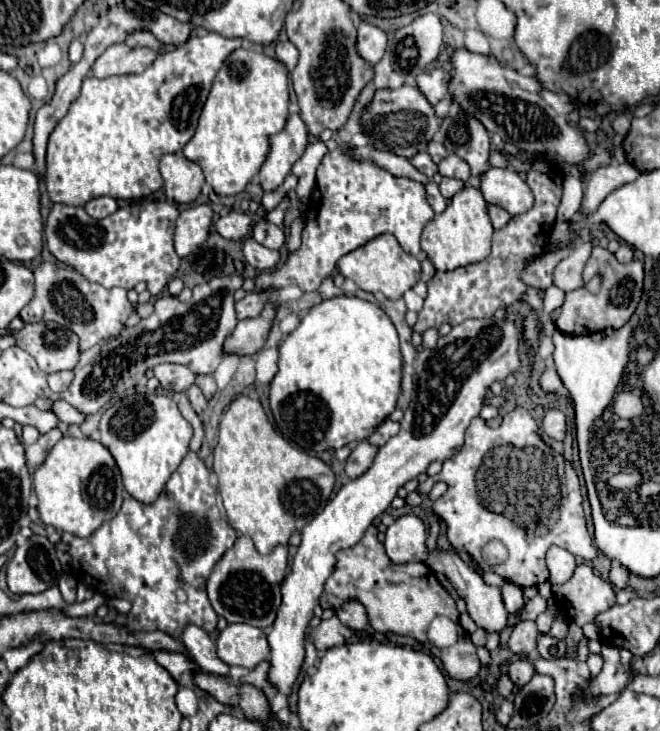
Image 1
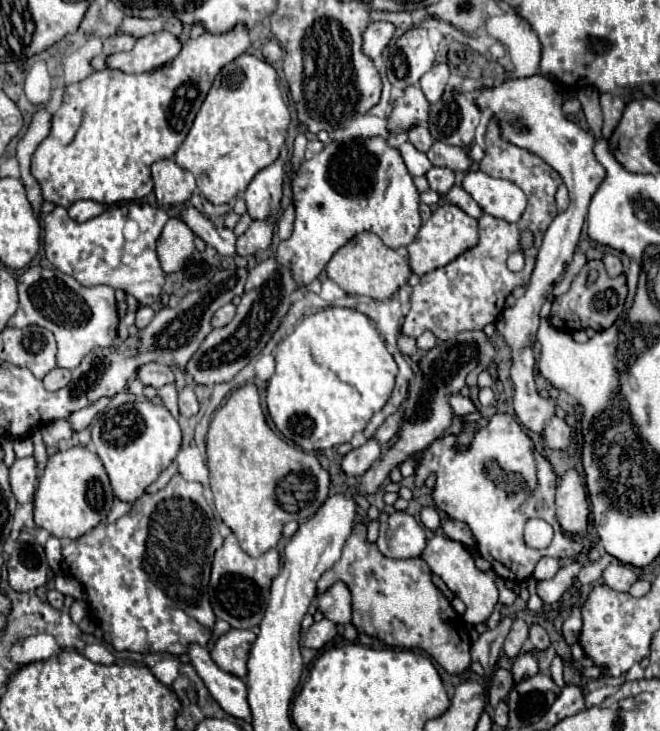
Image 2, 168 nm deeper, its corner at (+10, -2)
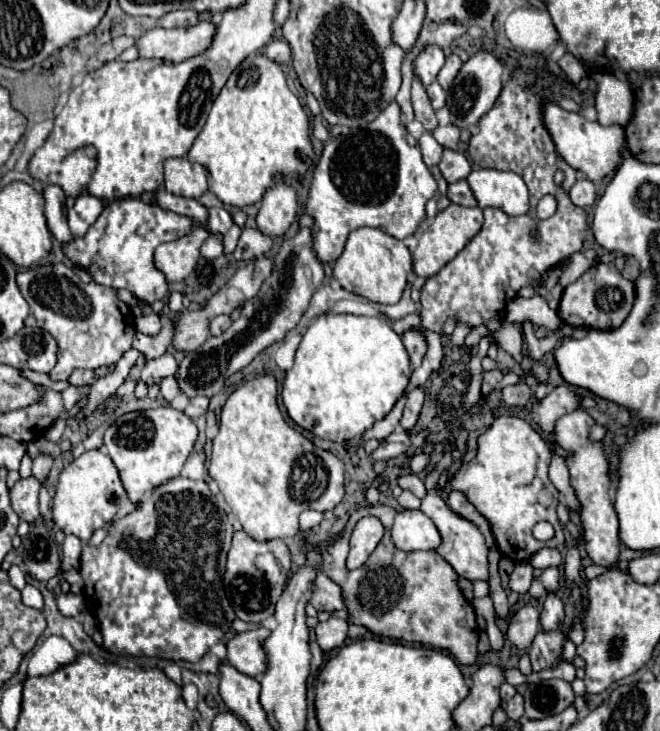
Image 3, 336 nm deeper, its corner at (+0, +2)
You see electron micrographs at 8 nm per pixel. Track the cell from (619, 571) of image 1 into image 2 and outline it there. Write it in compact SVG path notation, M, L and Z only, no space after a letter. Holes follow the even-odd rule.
M614 562L614 564L610 564L610 566L604 570L604 582L606 582L612 590L628 592L630 584L636 582L636 574L632 572L632 566Z

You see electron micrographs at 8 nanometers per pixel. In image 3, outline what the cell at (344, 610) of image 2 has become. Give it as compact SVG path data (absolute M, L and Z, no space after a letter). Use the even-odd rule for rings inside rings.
M322 570L316 572L314 592L312 592L310 604L316 610L328 610L328 612L334 612L334 610L342 610L344 608L340 586L336 582L332 582Z

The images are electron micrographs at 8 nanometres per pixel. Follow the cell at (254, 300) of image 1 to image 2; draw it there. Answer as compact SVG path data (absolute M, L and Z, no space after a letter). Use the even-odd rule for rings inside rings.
M232 302L226 304L226 306L222 306L222 308L214 314L214 318L212 318L212 326L214 326L214 328L222 328L222 326L230 324L232 318L234 318L234 314L236 314L236 306L234 306Z

